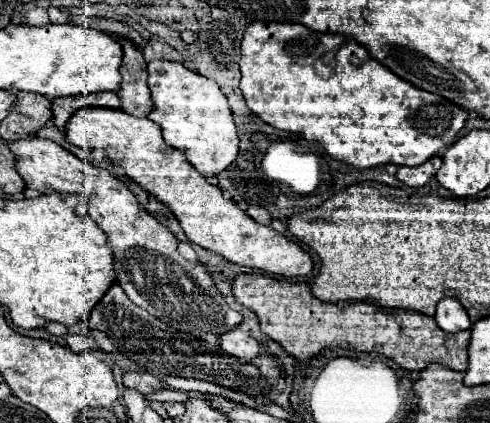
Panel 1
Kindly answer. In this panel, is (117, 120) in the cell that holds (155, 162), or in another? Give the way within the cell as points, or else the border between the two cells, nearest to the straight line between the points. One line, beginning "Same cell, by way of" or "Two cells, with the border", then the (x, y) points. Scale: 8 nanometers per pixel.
Same cell, by way of (137, 142)

